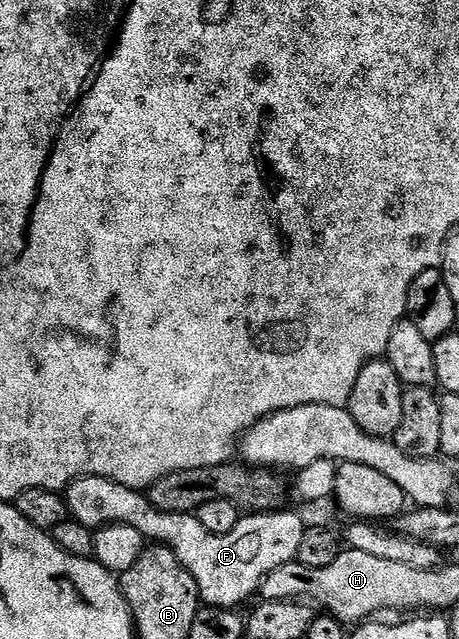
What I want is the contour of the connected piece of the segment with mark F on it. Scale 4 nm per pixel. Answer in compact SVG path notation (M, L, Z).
M80 476L73 481L63 492L65 504L69 508L72 520L94 530L104 528L106 524L126 524L135 526L139 534L143 534L146 541L165 544L177 555L177 561L195 578L199 586L202 605L211 608L240 609L244 600L249 600L258 595L265 576L271 574L285 563L296 561L299 554L299 542L303 542L303 534L307 527L293 512L277 512L274 516L266 514L245 514L240 522L231 530L231 534L211 534L206 530L203 522L199 522L196 514L184 512L183 514L171 514L158 508L154 508L148 495L144 491L128 488L119 482L111 482L107 478L95 478L94 476Z

